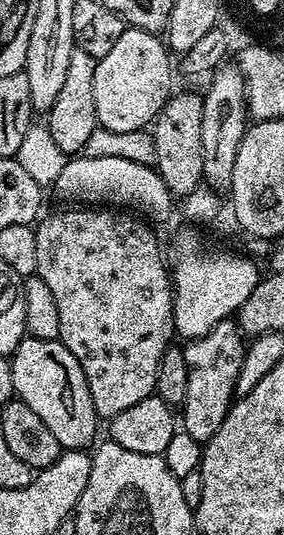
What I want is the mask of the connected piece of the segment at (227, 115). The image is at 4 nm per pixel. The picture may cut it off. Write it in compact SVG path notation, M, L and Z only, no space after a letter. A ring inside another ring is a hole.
M222 64L213 71L208 82L209 91L203 94L203 182L210 190L229 192L233 189L235 156L239 156L239 144L247 129L245 81L237 65Z

